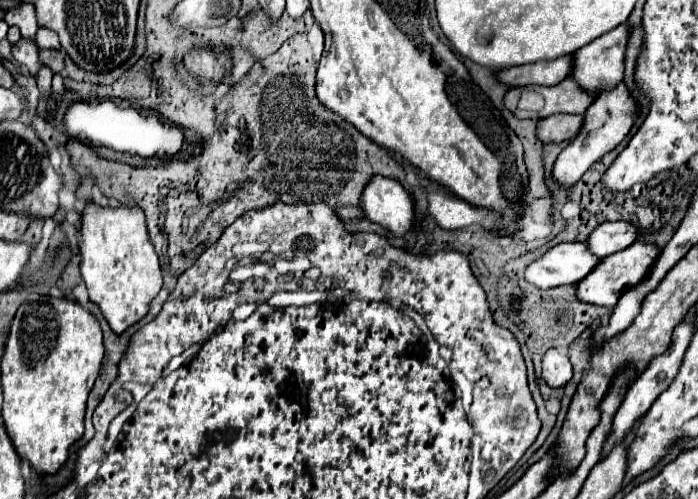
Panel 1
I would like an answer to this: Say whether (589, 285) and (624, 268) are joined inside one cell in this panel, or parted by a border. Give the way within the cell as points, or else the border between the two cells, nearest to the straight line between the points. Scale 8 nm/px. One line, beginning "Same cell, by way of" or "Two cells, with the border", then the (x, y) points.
Same cell, by way of (607, 274)

